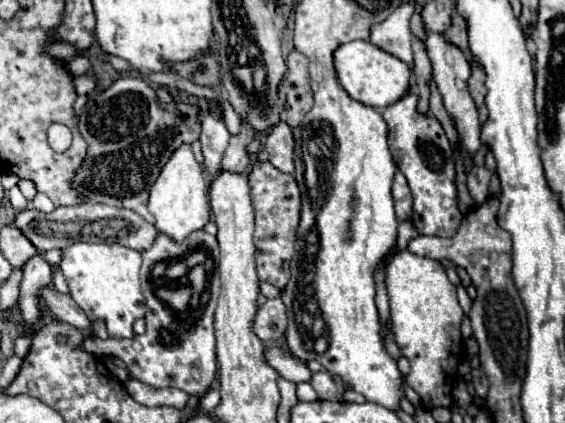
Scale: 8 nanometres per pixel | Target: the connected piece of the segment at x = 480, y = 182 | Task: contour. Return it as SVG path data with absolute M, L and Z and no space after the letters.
M471 166L467 172L467 188L469 194L473 196L473 200L477 204L483 204L487 198L487 188L489 188L489 180L491 180L491 172L483 166Z

